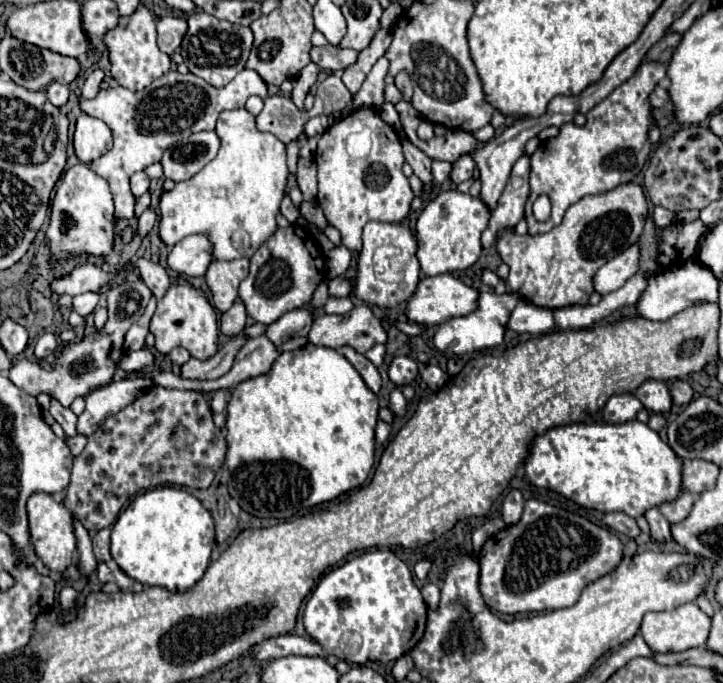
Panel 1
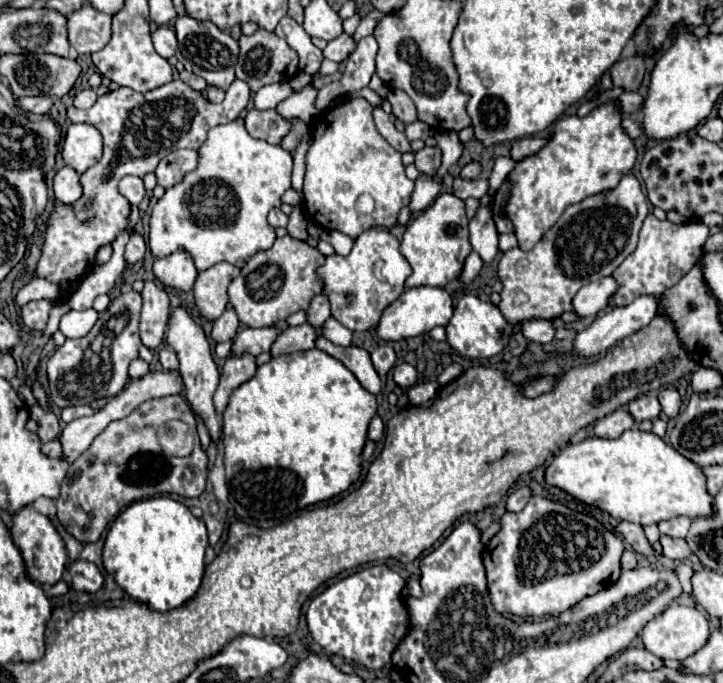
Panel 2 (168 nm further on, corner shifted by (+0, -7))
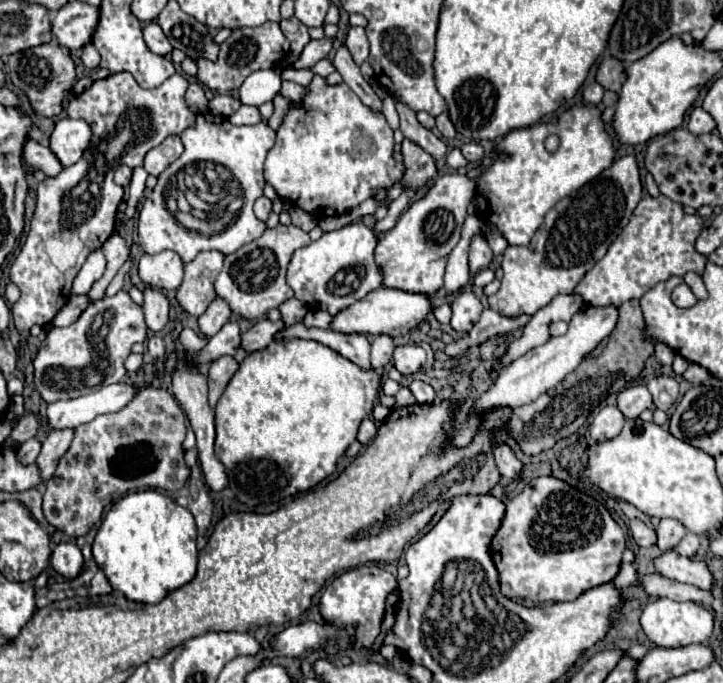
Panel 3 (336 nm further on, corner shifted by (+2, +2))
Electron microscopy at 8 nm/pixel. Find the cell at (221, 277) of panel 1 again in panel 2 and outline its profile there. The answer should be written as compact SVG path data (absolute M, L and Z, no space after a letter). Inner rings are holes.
M220 262L198 274L194 284L194 296L196 296L196 306L200 308L200 314L204 318L208 320L220 318L220 314L228 306L228 286L232 278L236 278L238 274L240 268L228 262Z

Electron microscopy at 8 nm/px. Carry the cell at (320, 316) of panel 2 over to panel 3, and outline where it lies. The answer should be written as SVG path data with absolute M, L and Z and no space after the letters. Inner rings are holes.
M290 299L290 301L284 301L282 305L278 305L278 311L282 315L282 321L286 325L294 325L294 323L300 323L306 315L306 305L298 299Z

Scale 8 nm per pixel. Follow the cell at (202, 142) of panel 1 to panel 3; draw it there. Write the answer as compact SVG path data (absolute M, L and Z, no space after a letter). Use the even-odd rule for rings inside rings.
M170 135L166 137L166 141L162 141L162 145L150 149L144 157L144 169L158 177L170 163L174 163L180 155L182 155L184 147L182 147L182 141L178 135Z

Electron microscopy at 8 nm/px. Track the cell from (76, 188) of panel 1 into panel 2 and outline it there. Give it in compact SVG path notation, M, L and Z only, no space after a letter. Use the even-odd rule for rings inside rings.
M70 166L60 168L54 176L54 194L60 204L72 206L72 202L76 202L76 198L80 198L80 194L82 194L80 174L76 170L72 170Z

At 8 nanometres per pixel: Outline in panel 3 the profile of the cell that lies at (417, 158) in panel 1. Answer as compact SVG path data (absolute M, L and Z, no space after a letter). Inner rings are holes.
M340 45L336 49L336 55L334 55L334 65L336 65L336 71L342 75L344 83L362 99L364 105L380 111L382 109L382 101L380 97L374 93L374 89L364 81L358 65L352 61L350 57L350 51L346 49L346 45Z

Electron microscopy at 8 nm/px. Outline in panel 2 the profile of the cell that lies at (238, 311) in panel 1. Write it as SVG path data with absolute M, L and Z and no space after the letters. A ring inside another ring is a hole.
M232 306L226 308L226 312L214 322L214 328L212 328L212 340L216 342L224 342L224 340L232 340L236 334L238 334L238 326L240 326L240 320L238 320L238 314Z

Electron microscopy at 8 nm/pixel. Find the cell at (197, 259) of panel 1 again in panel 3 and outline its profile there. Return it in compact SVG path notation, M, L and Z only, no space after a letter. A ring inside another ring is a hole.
M174 251L142 255L138 263L138 275L148 287L176 291L184 277L184 263Z

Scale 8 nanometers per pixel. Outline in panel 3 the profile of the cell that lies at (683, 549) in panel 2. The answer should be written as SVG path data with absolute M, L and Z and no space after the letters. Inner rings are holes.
M686 533L686 537L676 545L676 551L678 551L680 555L692 559L692 557L698 553L698 547L700 547L700 543L698 543L698 535L694 535L694 533Z

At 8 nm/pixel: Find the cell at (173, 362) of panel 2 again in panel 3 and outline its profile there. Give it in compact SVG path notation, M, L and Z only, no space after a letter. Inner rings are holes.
M152 335L152 337L148 339L146 349L148 349L148 353L150 353L154 359L162 359L162 357L166 355L166 349L164 349L162 339L160 339L160 337L156 337L156 335Z

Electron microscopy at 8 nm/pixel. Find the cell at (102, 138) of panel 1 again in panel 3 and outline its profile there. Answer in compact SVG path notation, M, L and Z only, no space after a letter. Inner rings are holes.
M64 117L56 123L50 135L50 149L58 157L62 167L70 167L82 157L84 149L90 143L90 137L92 131L86 121Z

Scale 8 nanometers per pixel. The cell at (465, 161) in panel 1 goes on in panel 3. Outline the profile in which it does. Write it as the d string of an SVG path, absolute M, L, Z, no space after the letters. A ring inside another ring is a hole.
M466 143L464 147L462 147L462 153L464 153L464 157L470 161L470 163L480 163L482 159L484 159L484 149L482 149L482 145L480 143Z

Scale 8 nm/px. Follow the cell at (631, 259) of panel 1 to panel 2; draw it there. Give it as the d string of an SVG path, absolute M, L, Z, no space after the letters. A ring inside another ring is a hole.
M604 276L596 282L590 282L588 286L580 288L578 294L574 296L572 300L574 310L580 316L594 316L602 312L608 306L608 300L616 292L616 288L618 288L618 282L612 276Z

